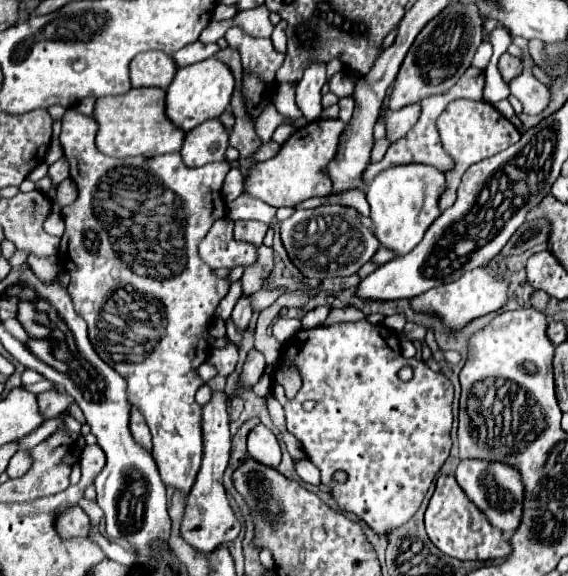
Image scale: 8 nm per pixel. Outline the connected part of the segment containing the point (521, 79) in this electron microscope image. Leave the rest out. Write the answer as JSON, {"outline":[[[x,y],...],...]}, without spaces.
{"outline":[[[515,37],[513,43],[522,49],[524,68],[518,77],[514,77],[510,81],[510,93],[522,101],[524,111],[528,115],[536,115],[548,105],[550,93],[548,93],[548,87],[544,83],[540,83],[532,73],[534,61],[529,54],[528,41],[522,37]]]}

